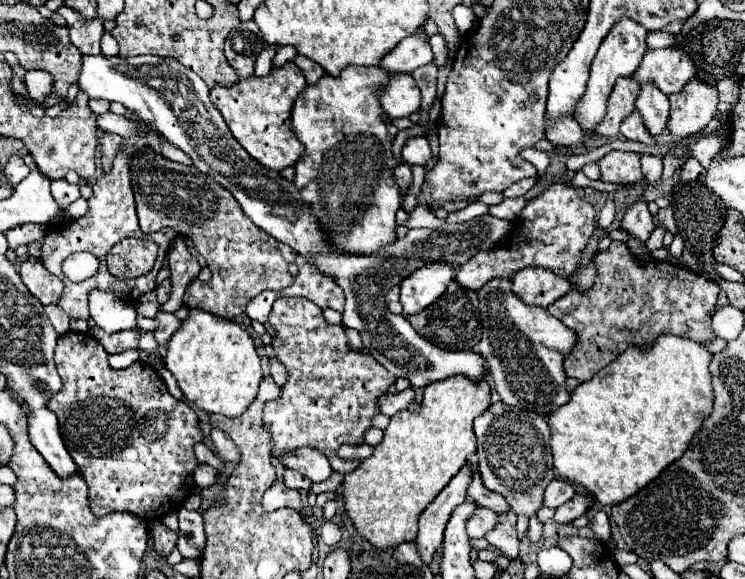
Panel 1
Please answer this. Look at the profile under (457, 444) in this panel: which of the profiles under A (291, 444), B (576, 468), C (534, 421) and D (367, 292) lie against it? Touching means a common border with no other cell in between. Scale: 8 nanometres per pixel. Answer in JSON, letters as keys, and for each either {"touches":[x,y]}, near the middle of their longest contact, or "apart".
{"A":{"touches":[353,469]},"B":"apart","C":{"touches":[473,428]},"D":{"touches":[452,376]}}

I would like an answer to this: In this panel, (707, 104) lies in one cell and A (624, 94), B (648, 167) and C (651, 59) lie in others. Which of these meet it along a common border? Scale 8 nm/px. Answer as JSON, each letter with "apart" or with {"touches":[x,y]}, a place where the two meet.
{"A":"apart","B":"apart","C":{"touches":[683,87]}}

